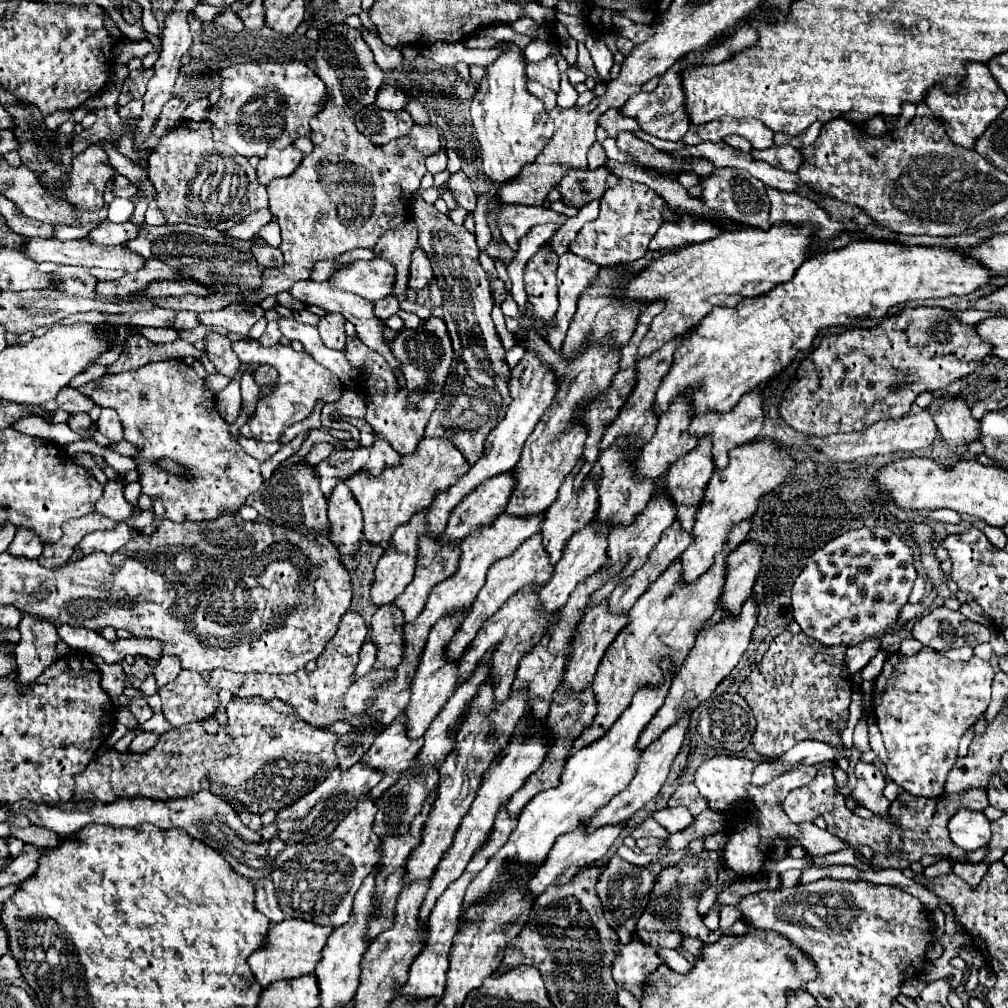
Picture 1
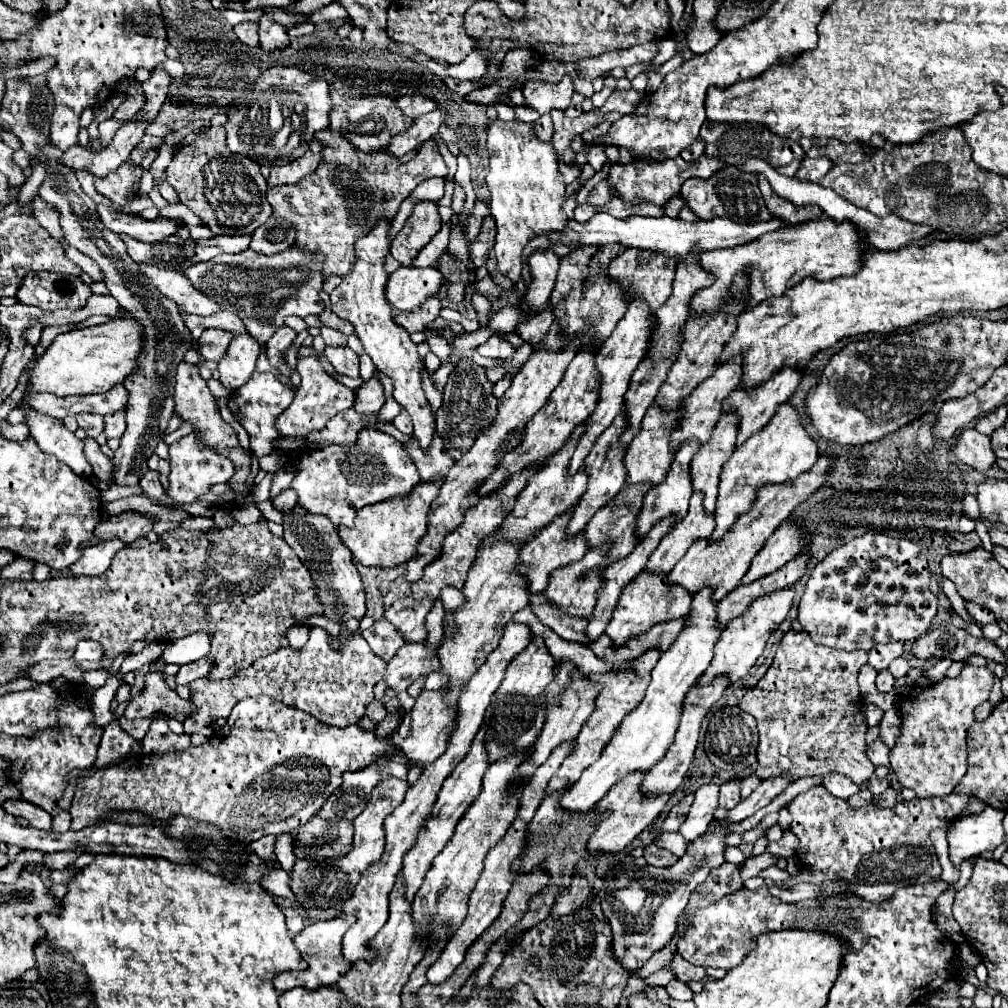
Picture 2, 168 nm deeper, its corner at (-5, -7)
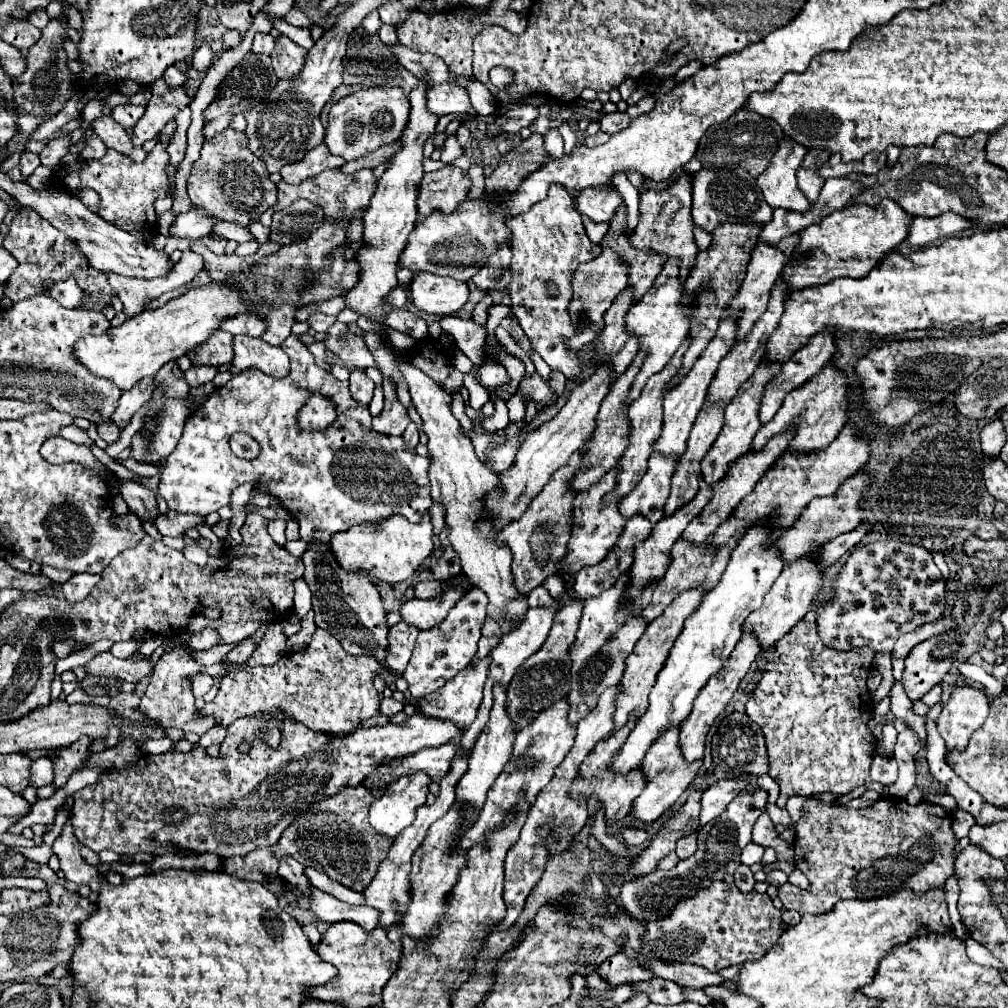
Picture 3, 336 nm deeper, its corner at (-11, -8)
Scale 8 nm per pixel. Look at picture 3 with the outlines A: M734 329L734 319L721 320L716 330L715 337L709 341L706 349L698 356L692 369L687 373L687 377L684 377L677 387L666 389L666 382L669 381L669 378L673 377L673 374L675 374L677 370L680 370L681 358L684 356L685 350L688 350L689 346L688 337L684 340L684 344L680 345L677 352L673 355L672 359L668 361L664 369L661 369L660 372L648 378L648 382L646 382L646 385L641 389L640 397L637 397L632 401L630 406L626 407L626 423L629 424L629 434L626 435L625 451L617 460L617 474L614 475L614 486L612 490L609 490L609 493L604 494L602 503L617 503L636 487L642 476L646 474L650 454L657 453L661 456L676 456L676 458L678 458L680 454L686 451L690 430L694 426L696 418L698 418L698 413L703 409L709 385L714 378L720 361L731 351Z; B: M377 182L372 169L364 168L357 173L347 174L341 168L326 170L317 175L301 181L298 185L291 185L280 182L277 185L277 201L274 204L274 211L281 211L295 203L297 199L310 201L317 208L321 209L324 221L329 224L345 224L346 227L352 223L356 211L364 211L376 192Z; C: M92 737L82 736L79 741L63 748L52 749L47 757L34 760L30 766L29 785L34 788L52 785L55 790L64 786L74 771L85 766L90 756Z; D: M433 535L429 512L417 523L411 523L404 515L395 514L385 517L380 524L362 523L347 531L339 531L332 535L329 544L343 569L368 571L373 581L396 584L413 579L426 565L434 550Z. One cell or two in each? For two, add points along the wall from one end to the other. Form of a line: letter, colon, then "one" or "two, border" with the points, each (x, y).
A: two, border (666, 389), (662, 399), (660, 431), (650, 443), (650, 449), (653, 452)
B: one
C: two, border (47, 757), (53, 767), (51, 784)
D: one

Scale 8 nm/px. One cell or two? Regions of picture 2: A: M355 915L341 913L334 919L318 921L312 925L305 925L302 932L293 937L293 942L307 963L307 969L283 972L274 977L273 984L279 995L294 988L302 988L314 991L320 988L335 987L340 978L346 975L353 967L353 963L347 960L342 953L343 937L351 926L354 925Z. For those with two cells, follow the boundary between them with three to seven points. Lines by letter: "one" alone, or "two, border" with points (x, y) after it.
A: one

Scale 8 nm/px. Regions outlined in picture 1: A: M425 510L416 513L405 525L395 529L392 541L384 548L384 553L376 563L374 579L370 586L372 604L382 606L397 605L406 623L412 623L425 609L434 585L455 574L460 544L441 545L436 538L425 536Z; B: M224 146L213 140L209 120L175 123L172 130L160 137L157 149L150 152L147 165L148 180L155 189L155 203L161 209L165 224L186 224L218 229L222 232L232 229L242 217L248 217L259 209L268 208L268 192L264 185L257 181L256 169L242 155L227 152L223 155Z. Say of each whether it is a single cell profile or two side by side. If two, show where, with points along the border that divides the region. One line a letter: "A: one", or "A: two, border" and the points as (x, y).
A: two, border (423, 534), (417, 542), (417, 554), (412, 578), (396, 597), (393, 602), (394, 604)
B: one

